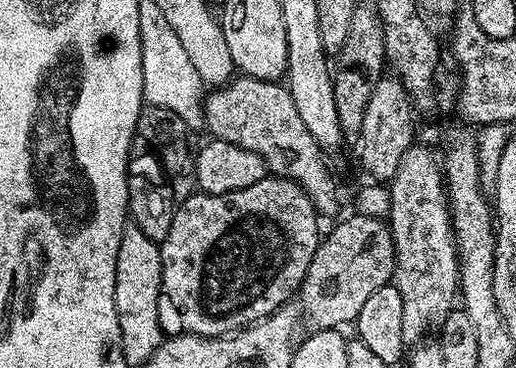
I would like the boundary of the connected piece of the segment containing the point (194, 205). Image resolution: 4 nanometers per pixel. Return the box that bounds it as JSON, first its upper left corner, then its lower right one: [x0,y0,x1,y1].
[159,178,321,336]

